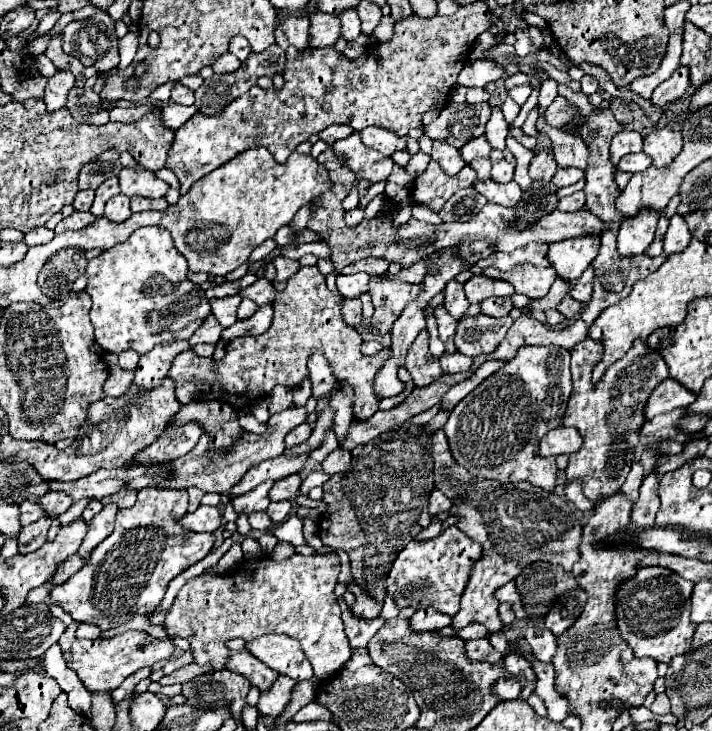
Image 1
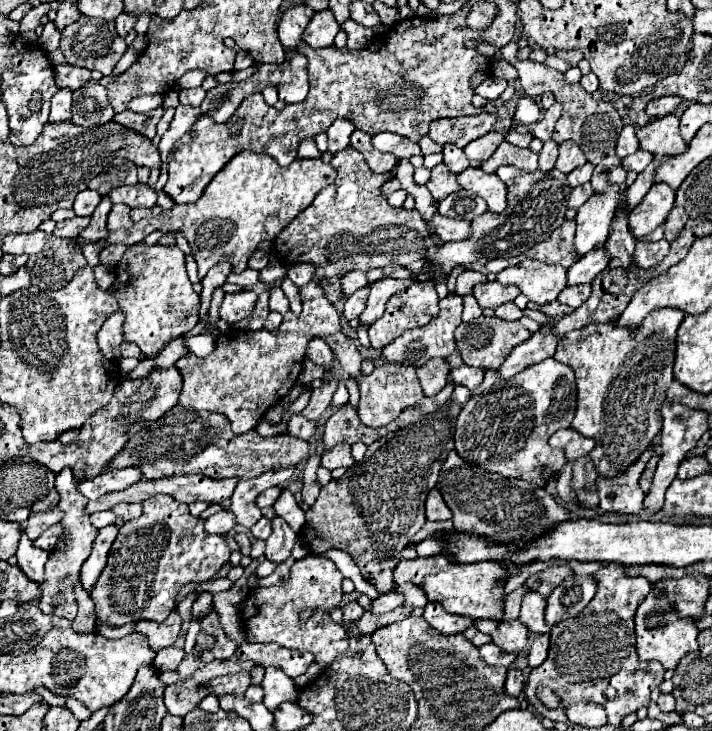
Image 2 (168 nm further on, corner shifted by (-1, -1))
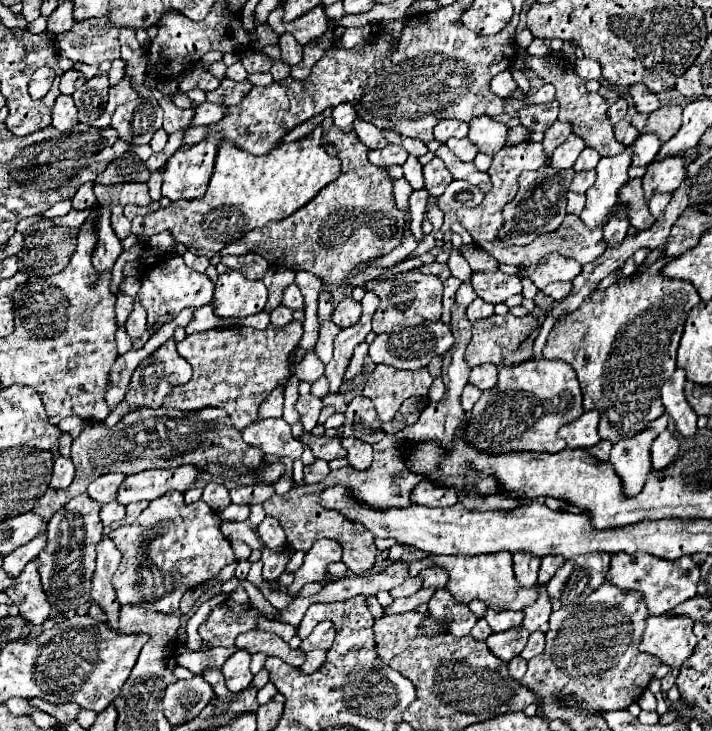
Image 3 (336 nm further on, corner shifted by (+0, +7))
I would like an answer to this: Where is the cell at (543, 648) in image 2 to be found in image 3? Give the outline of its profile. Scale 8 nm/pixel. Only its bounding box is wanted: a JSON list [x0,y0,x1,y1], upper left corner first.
[521,632,545,660]

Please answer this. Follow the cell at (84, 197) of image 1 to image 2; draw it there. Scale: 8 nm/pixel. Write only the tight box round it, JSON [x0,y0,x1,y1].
[74,188,102,216]

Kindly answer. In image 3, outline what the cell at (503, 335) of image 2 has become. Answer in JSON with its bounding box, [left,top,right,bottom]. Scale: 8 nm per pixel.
[465,314,539,366]

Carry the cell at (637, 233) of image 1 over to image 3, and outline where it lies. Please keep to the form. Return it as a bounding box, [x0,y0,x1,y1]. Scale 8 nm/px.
[643,158,685,202]

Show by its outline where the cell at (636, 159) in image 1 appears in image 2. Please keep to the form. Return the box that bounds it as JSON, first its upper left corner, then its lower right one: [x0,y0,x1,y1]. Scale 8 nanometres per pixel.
[622,150,654,172]

